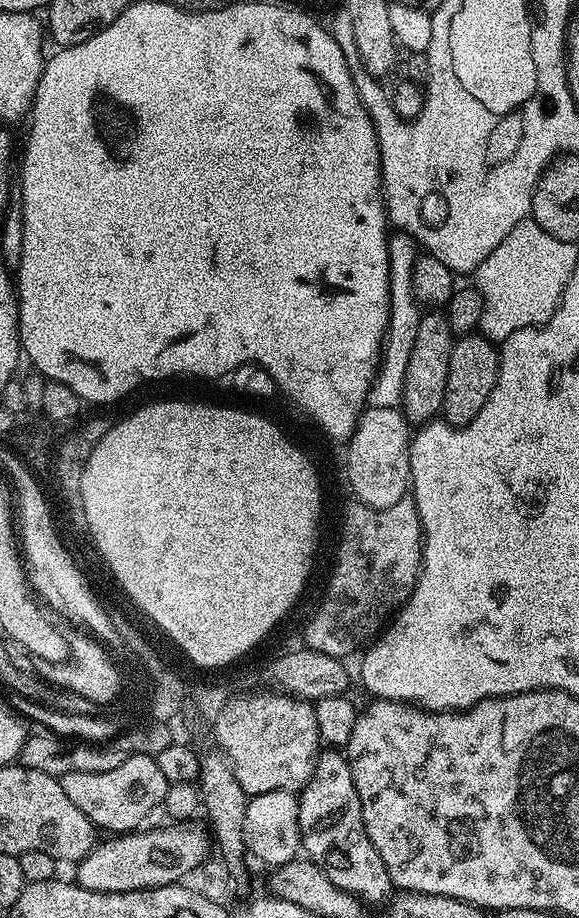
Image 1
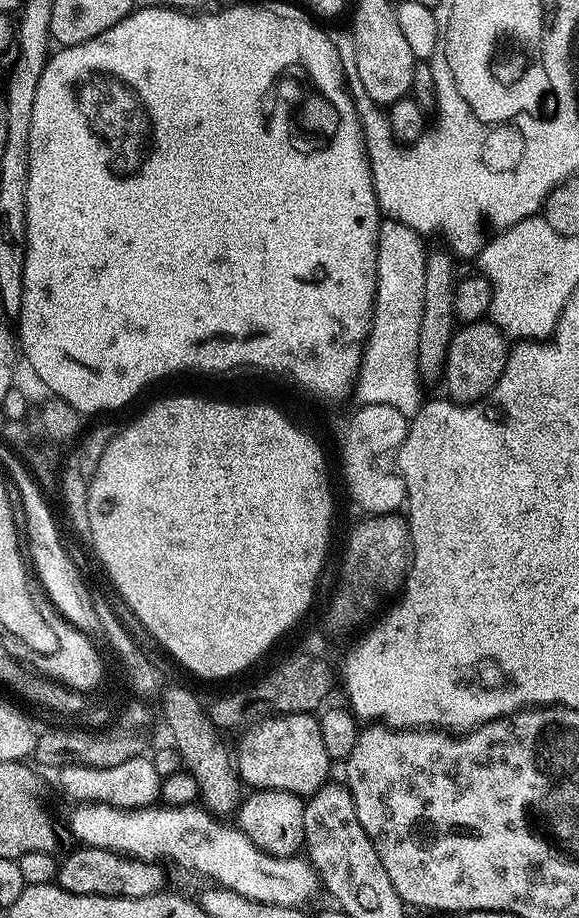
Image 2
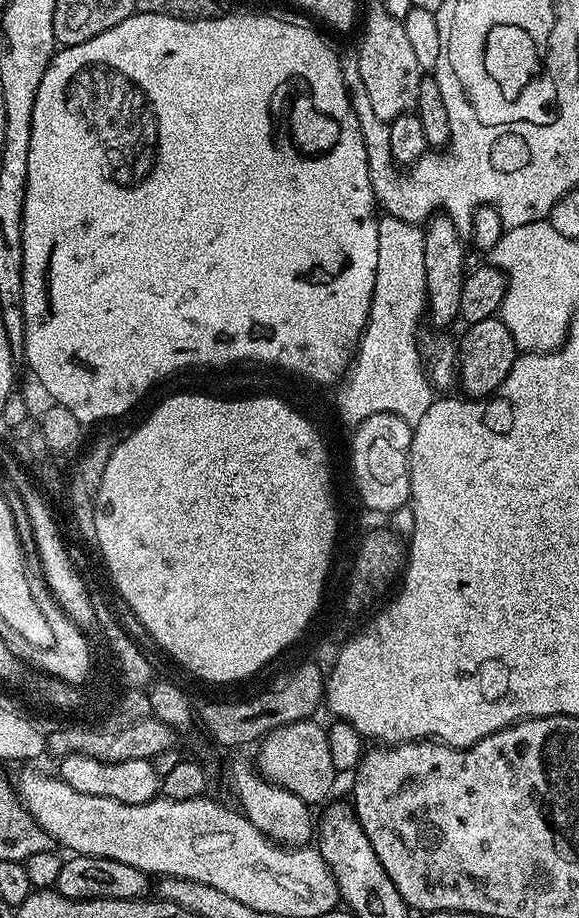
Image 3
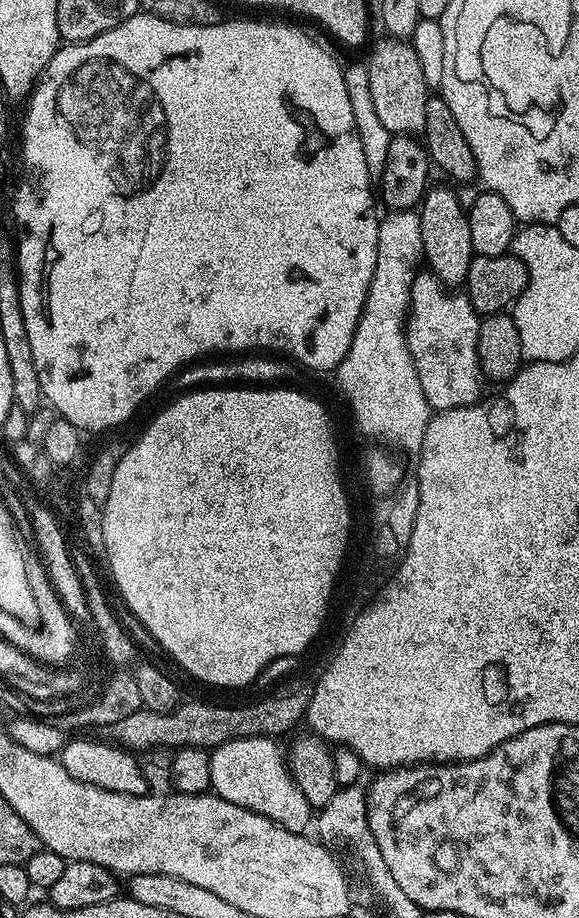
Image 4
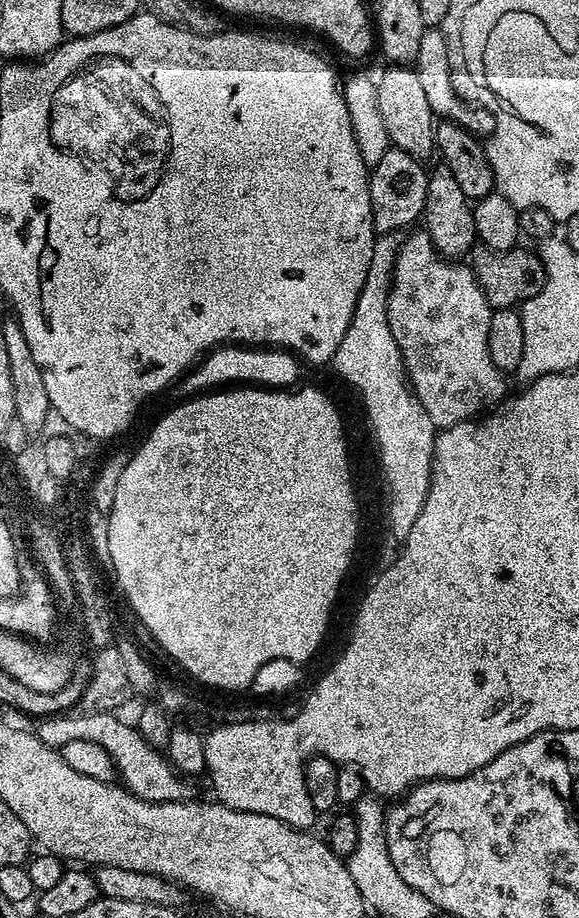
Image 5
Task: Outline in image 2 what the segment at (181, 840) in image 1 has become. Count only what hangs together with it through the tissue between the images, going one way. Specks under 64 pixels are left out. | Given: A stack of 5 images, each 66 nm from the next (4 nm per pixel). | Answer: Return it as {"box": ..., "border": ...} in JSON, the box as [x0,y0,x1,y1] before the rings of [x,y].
{"box":[58,847,165,898],"border":[[[77,847],[77,852],[69,854],[58,864],[58,883],[62,890],[83,896],[121,896],[122,898],[142,898],[153,896],[165,887],[164,872],[159,863],[151,859],[137,859],[123,852],[111,852],[105,848]]]}

